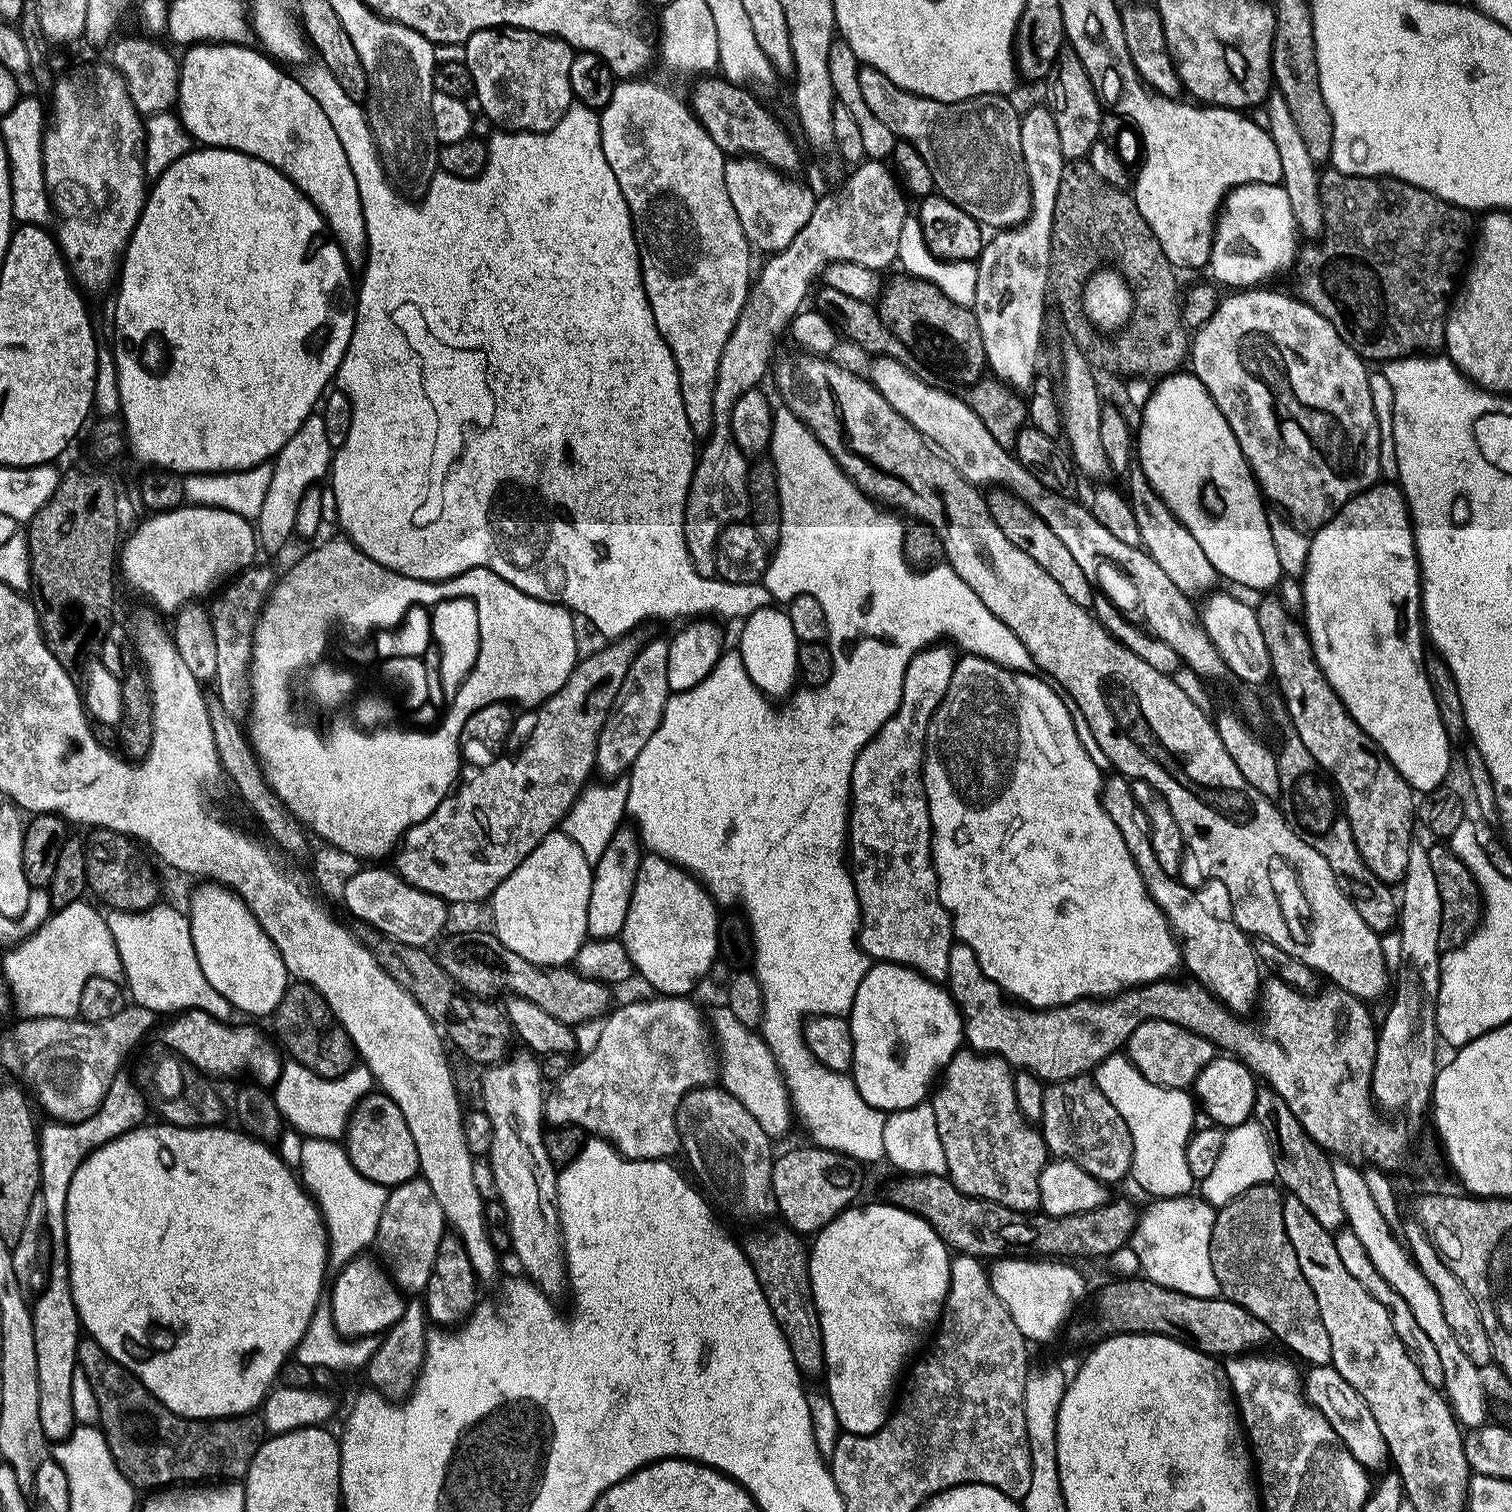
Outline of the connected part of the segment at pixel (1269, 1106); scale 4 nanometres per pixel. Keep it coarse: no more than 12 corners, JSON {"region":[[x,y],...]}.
{"region":[[1269,1086],[1254,1120],[1276,1180],[1326,1231],[1346,1221],[1329,1153]]}

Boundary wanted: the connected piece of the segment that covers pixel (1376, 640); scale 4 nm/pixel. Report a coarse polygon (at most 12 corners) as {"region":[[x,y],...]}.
{"region":[[1384,482],[1312,536],[1322,674],[1417,793],[1454,745],[1416,530]]}

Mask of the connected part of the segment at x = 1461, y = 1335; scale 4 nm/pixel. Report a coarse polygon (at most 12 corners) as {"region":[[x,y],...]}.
{"region":[[1419,1221],[1404,1230],[1454,1340],[1481,1370],[1495,1356],[1472,1293]]}

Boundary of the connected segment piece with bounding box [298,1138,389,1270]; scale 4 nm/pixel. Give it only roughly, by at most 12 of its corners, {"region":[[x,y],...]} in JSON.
{"region":[[305,1139],[301,1181],[342,1269],[375,1243],[389,1189],[337,1141]]}

